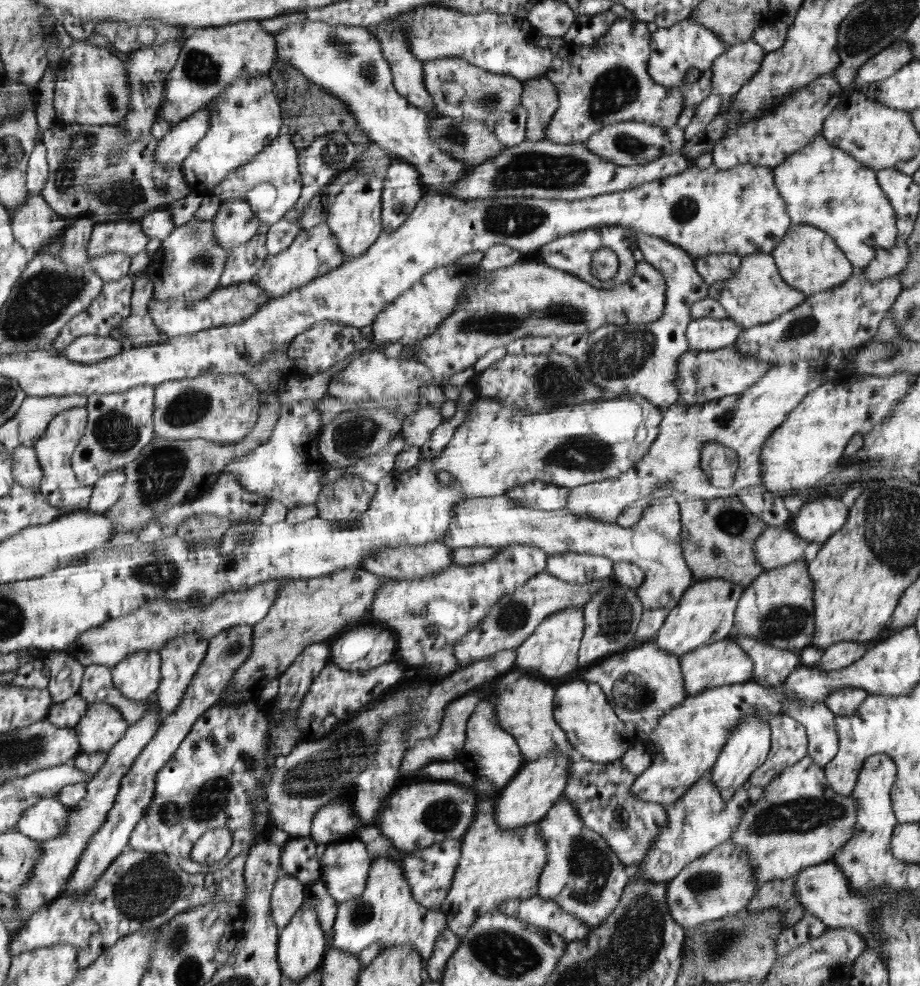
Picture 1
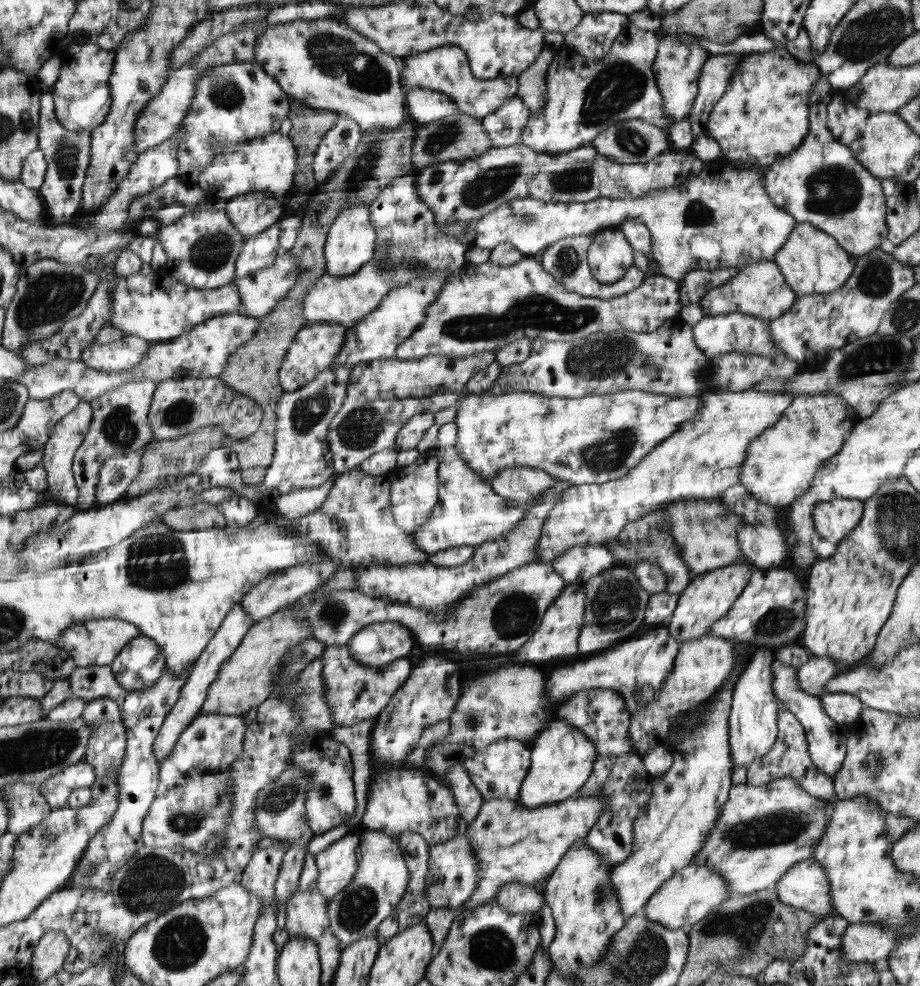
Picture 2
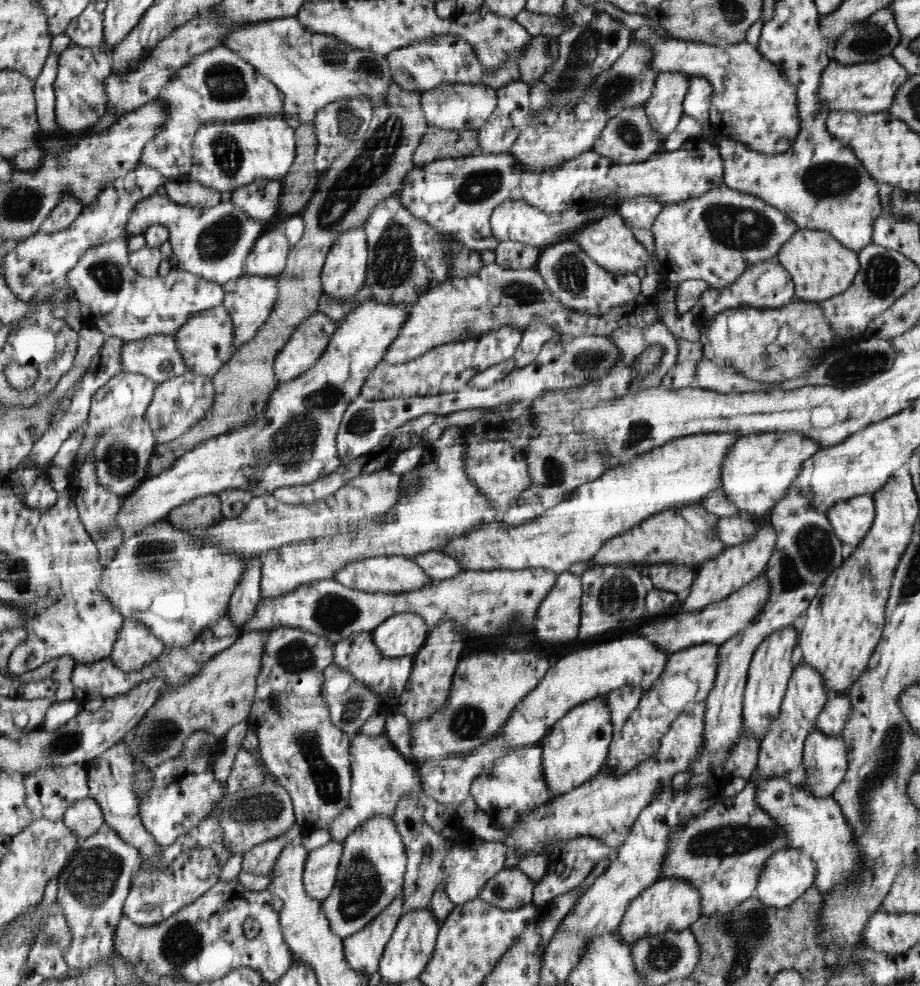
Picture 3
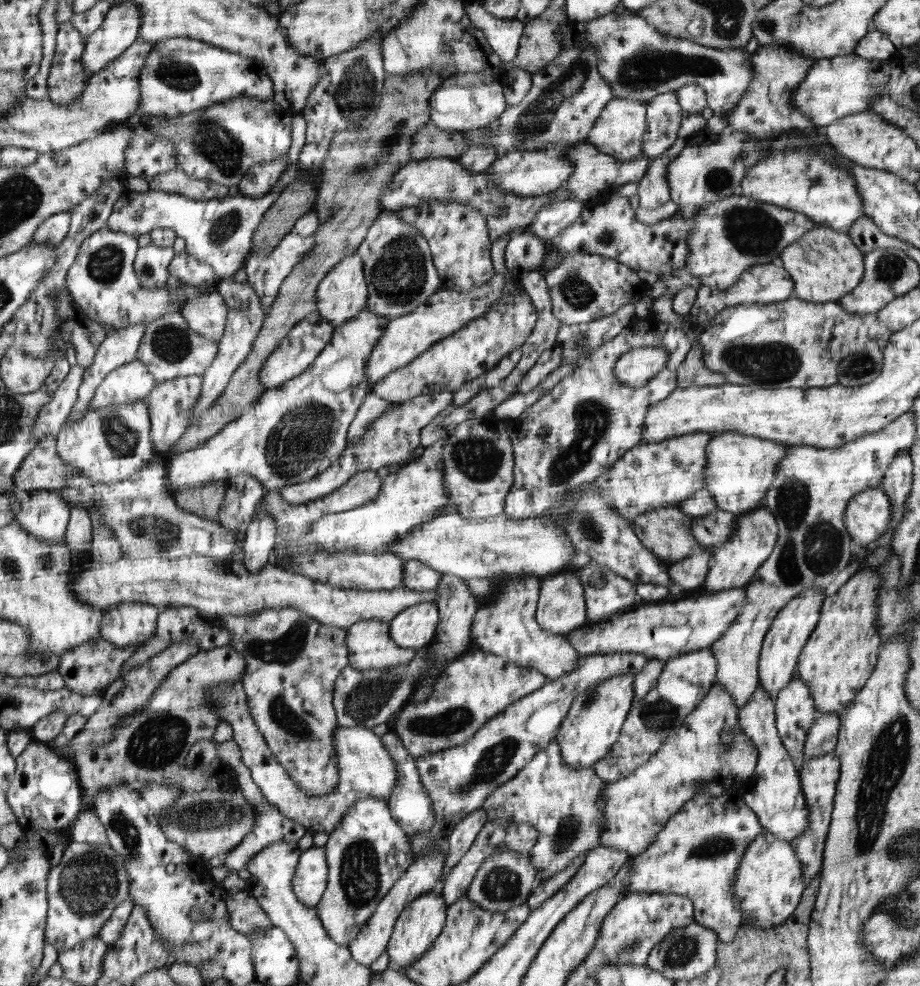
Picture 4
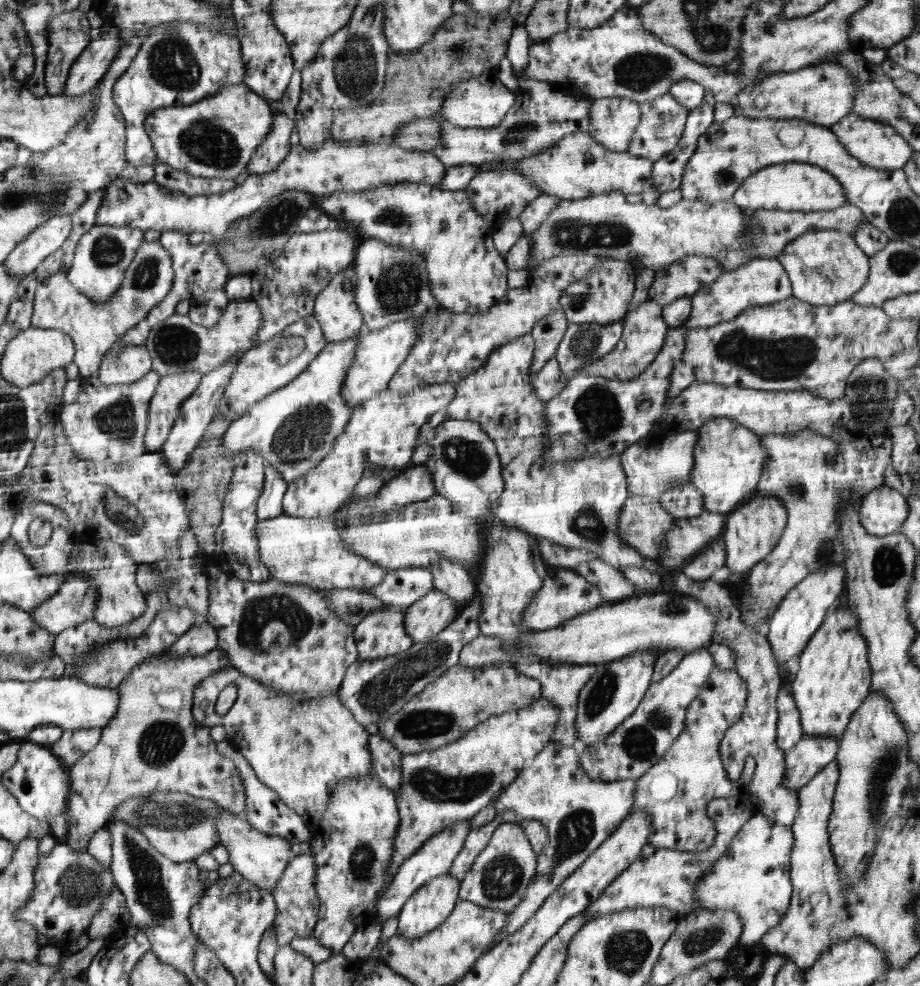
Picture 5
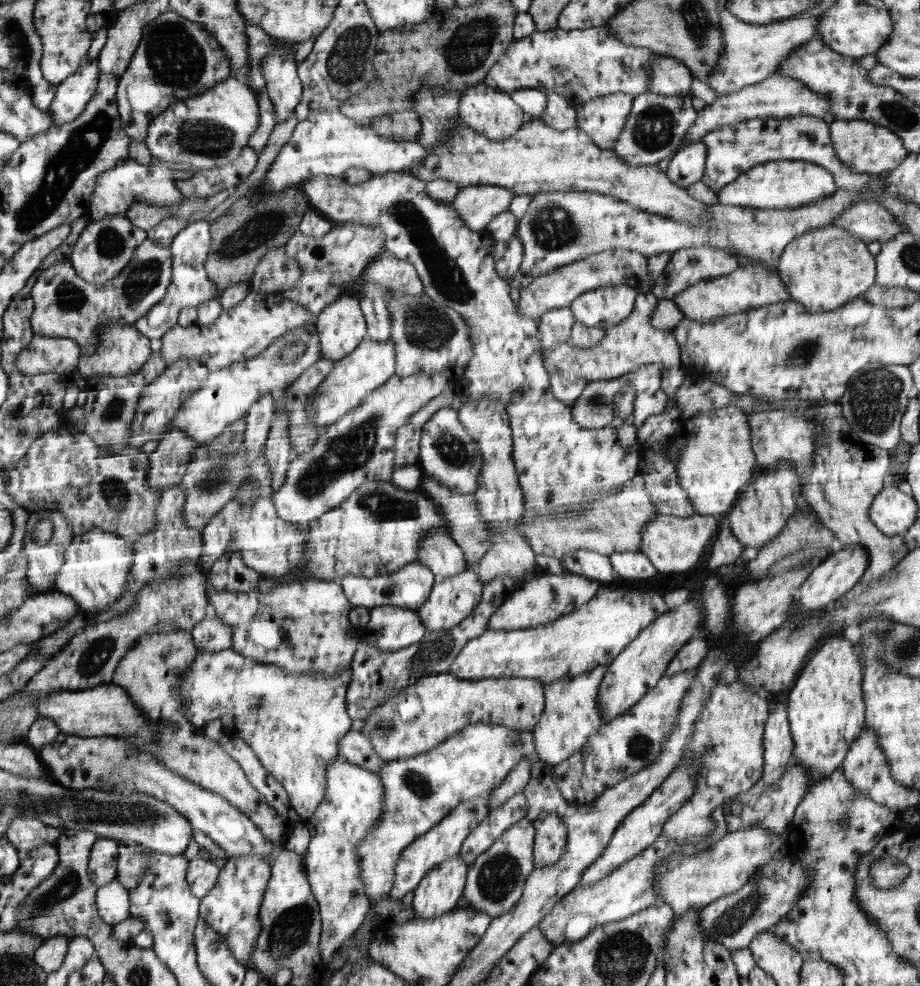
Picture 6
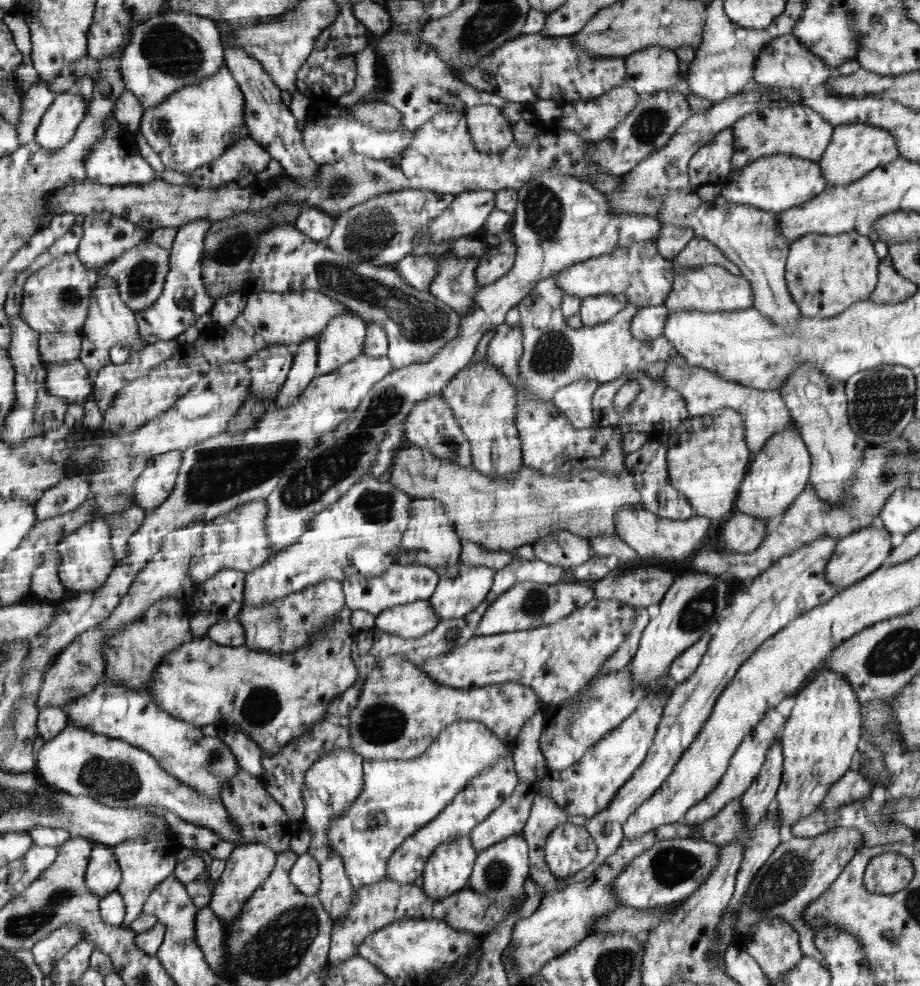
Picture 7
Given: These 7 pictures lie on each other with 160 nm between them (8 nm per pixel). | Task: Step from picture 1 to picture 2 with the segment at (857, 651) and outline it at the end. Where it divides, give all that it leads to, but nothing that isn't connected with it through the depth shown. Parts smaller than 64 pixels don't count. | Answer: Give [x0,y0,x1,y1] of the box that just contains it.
[797,657,848,696]

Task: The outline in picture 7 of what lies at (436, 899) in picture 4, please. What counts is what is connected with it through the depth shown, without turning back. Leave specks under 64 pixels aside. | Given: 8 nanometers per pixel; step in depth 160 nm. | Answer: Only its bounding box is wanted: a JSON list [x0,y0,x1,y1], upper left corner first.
[423,835,477,899]

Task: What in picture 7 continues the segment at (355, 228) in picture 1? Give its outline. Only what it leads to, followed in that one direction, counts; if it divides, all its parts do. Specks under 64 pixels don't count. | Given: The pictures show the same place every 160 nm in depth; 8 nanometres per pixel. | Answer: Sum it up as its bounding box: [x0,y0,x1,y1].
[316,311,366,377]

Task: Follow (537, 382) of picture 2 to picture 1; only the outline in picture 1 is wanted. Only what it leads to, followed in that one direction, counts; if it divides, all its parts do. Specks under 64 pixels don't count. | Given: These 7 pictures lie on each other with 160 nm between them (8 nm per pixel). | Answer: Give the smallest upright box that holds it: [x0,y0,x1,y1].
[506,232,709,413]

